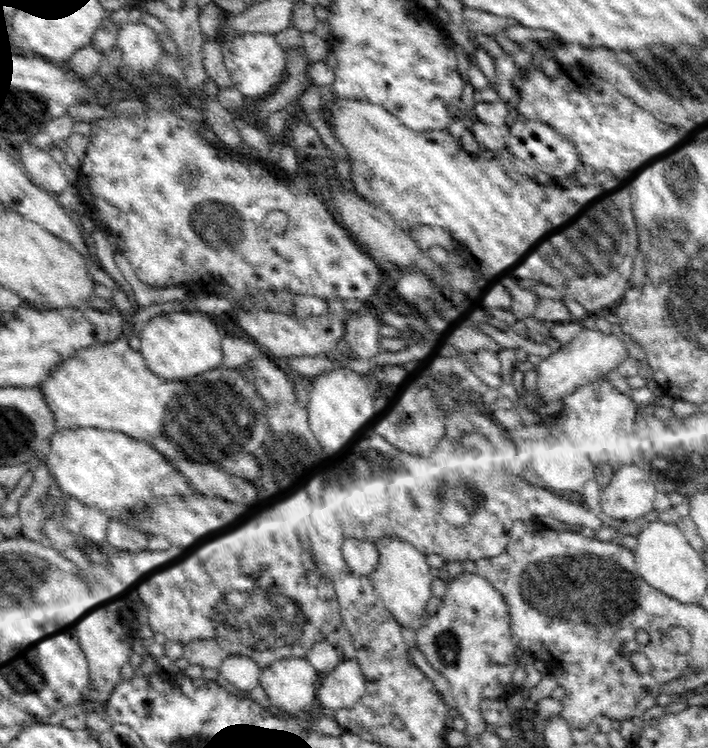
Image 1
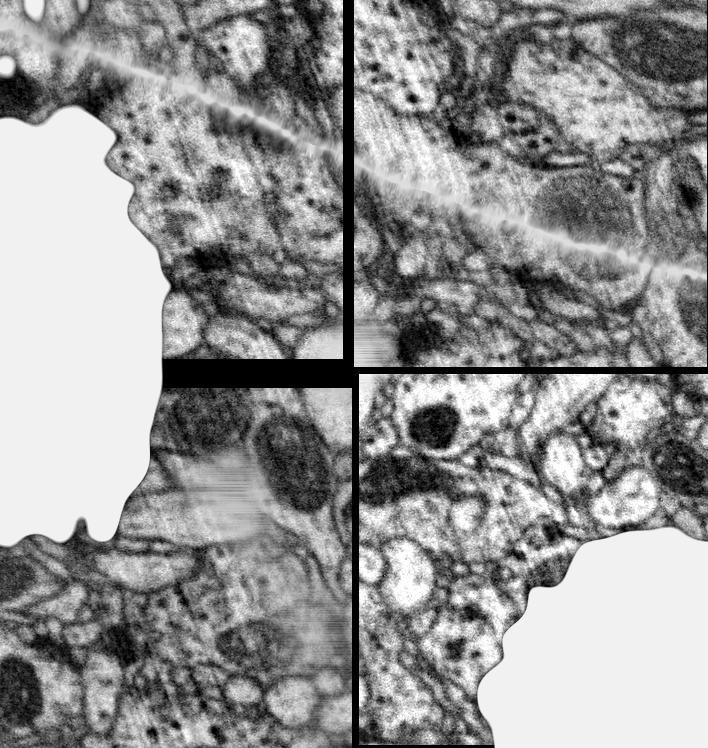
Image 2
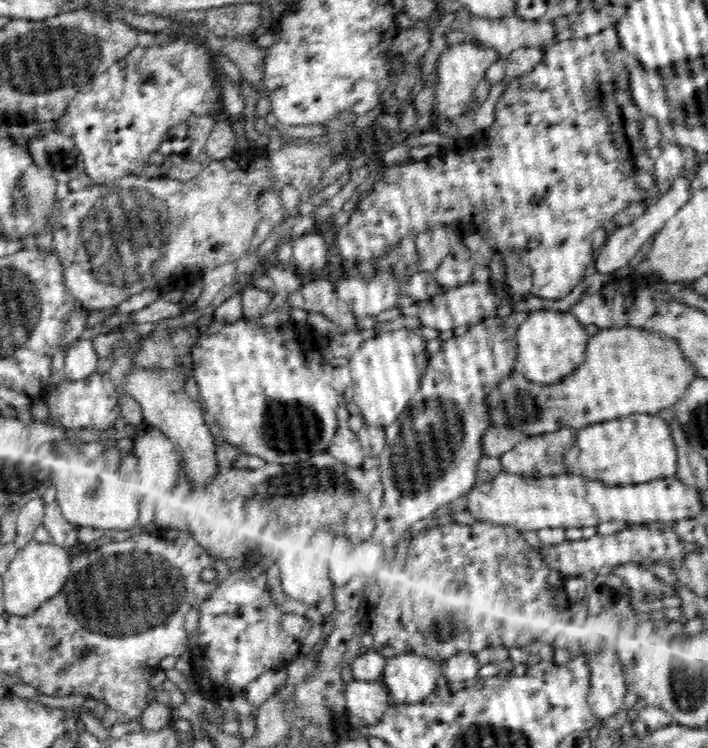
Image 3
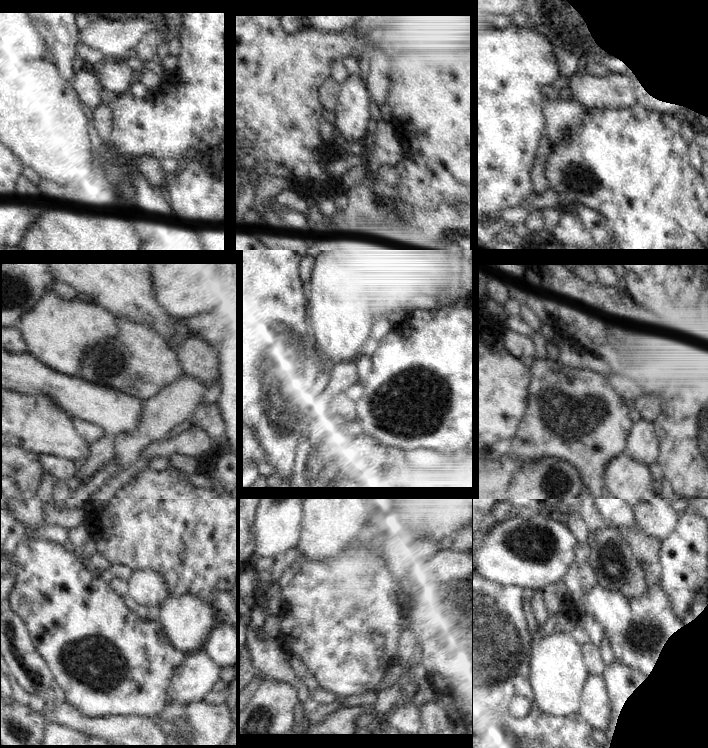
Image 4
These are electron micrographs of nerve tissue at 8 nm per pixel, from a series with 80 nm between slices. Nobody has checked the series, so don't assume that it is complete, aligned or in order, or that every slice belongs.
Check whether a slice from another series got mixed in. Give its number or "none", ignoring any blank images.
none

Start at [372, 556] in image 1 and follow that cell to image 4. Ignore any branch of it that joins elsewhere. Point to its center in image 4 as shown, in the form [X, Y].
[278, 518]

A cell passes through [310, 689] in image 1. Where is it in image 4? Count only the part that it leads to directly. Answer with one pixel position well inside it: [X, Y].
[187, 622]

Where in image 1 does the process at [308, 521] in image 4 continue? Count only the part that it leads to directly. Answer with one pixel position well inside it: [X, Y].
[404, 582]

